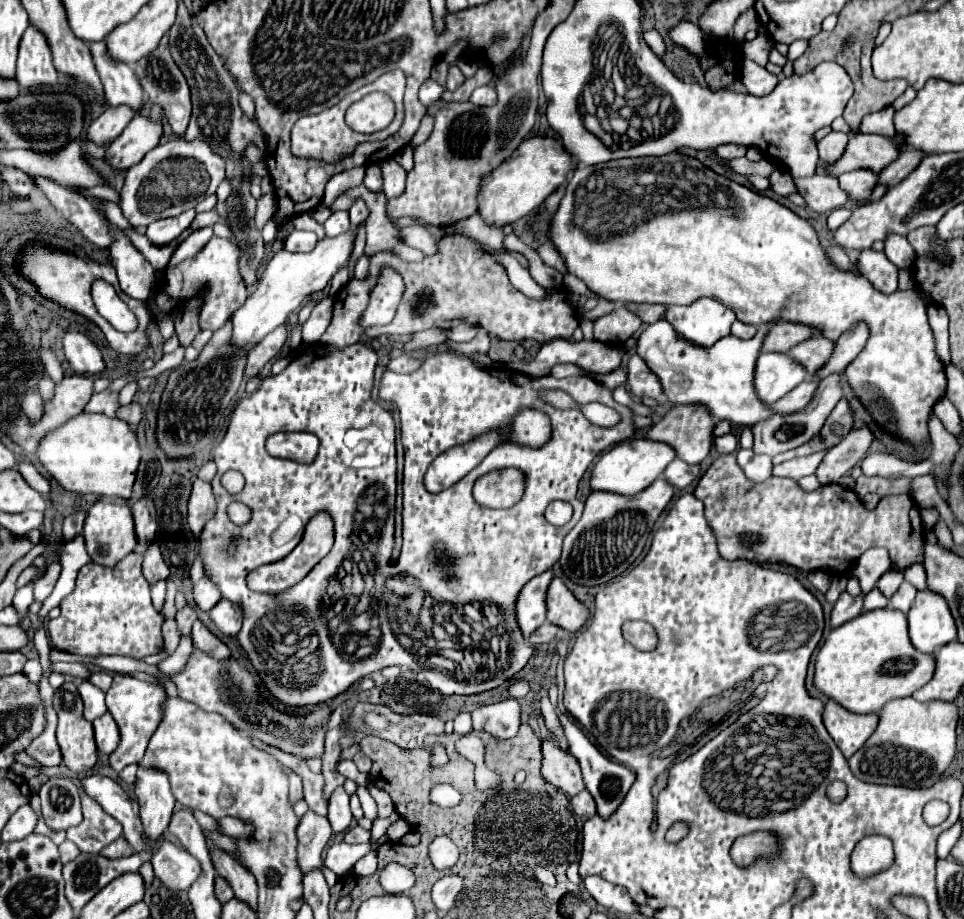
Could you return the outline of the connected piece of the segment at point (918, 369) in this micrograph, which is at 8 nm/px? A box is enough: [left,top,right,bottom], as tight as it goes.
[548,152,946,448]

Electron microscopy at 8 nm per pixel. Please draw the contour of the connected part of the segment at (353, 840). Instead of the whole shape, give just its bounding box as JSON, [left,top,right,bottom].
[344,826,370,844]

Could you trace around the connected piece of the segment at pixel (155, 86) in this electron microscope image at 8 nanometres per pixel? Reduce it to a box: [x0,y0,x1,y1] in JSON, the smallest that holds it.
[134,38,192,136]

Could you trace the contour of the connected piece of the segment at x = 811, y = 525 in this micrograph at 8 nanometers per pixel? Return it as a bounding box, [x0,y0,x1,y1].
[694,454,924,572]

